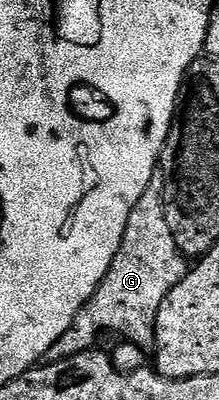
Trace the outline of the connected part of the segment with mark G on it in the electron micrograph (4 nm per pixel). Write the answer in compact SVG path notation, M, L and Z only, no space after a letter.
M155 171L145 194L141 194L141 202L133 206L129 214L129 222L125 226L125 234L121 238L121 246L105 274L105 278L97 286L97 290L91 296L91 300L73 318L73 326L61 334L61 338L47 352L46 359L52 364L61 362L67 356L76 356L82 352L90 352L96 347L95 339L107 332L120 332L122 339L129 343L136 344L144 350L154 349L155 327L157 326L157 314L161 302L184 278L189 271L188 261L182 252L179 251L177 242L173 242L173 230L169 226L169 218L165 218L165 206L163 205L163 191L165 182L162 171Z

